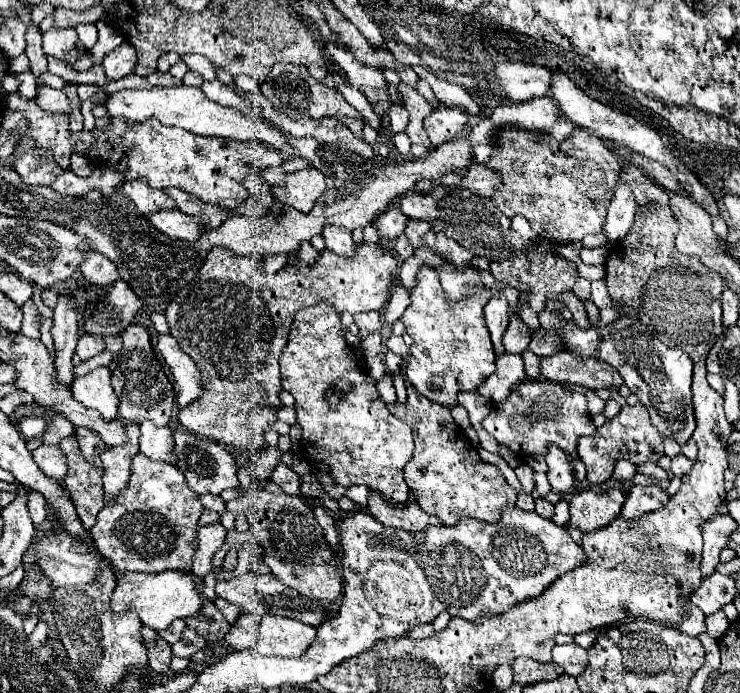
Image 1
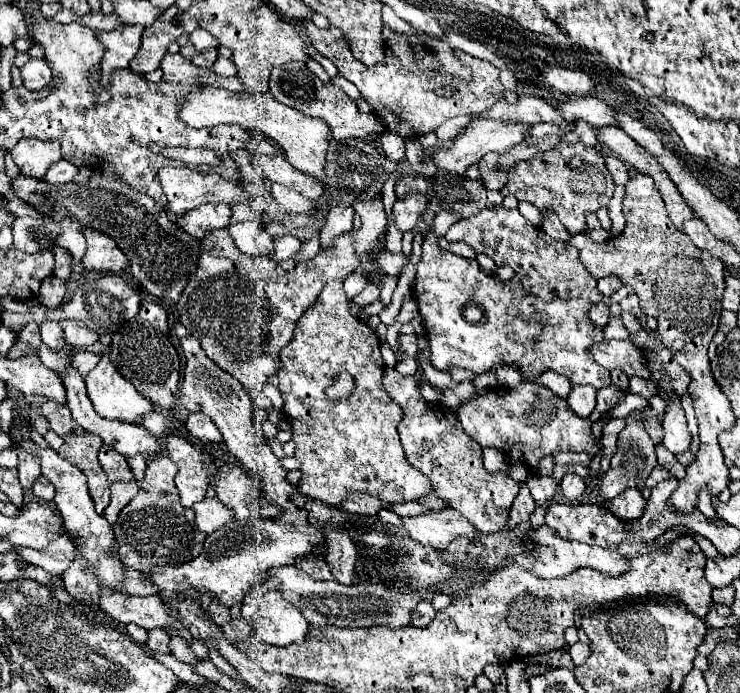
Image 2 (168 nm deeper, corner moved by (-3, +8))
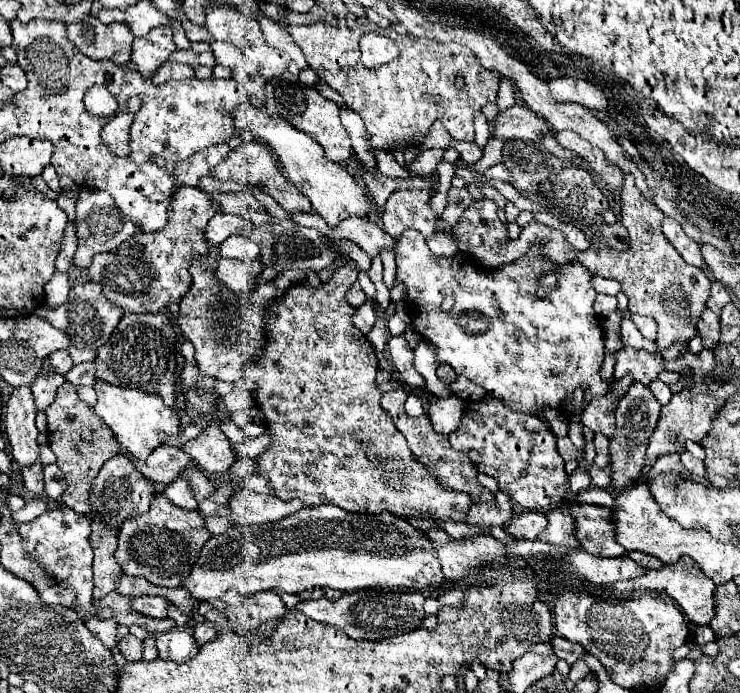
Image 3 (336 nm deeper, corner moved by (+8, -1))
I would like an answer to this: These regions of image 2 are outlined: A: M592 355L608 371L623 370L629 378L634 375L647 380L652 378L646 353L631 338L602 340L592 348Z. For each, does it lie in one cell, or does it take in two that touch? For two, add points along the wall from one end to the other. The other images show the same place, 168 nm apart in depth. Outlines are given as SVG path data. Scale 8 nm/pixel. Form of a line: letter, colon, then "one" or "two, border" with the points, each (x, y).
A: one

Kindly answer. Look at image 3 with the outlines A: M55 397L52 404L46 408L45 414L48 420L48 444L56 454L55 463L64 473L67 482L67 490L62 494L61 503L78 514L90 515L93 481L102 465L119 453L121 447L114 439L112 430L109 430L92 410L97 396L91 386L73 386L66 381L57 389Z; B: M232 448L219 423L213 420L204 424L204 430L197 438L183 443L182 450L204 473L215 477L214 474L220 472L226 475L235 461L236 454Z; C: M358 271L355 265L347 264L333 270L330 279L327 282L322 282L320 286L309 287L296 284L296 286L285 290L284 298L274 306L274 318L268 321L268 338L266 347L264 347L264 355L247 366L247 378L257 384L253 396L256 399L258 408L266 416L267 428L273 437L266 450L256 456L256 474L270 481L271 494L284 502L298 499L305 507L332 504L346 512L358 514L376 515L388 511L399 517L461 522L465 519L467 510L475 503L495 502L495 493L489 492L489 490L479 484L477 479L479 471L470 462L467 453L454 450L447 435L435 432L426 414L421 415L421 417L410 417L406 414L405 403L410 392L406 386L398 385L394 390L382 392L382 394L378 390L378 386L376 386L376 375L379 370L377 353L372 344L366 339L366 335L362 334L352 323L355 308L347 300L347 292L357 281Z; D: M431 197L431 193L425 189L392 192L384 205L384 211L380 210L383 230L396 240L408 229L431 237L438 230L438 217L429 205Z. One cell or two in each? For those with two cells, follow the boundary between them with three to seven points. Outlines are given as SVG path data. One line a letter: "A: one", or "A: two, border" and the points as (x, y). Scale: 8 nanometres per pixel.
A: two, border (75, 386), (75, 394), (91, 407)
B: one
C: two, border (381, 394), (381, 407), (403, 435), (413, 457), (442, 486), (464, 492), (474, 503)
D: one

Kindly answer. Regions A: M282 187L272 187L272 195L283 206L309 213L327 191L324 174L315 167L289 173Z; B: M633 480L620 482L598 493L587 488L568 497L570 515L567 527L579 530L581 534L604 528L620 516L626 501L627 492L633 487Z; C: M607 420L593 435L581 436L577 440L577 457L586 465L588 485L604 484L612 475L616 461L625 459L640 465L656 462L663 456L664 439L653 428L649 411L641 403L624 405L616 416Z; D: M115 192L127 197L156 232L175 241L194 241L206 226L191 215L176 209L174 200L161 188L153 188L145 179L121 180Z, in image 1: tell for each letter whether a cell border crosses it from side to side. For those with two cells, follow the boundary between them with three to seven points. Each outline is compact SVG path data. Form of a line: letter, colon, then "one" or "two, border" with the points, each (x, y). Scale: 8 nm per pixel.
A: one
B: one
C: one
D: two, border (175, 208), (159, 210), (143, 214)

